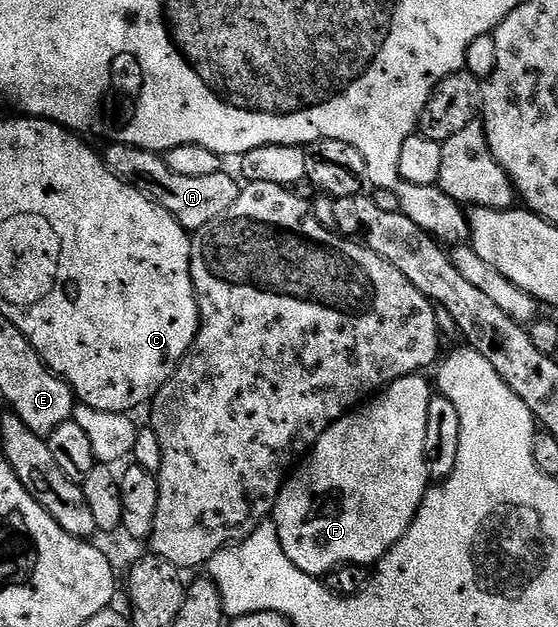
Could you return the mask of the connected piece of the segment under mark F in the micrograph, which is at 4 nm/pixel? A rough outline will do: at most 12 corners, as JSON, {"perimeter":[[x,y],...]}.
{"perimeter":[[417,375],[335,421],[280,488],[286,559],[372,567],[430,488]]}

